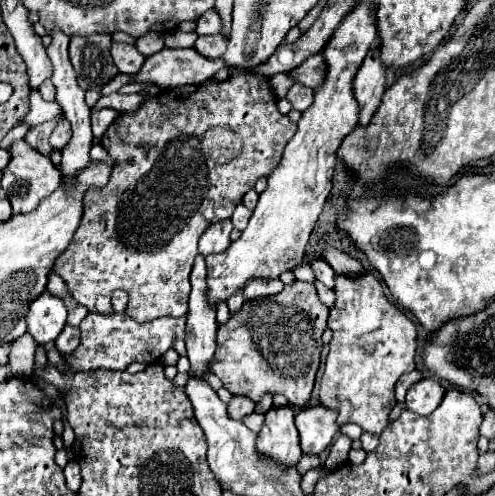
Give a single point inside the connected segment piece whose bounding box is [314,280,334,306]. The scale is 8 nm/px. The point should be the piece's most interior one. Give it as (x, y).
(326, 295)

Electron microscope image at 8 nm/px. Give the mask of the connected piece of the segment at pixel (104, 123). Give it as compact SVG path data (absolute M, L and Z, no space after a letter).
M102 108L98 112L92 112L92 132L96 134L96 140L102 138L102 134L116 120L116 116L118 116L118 112L112 108Z

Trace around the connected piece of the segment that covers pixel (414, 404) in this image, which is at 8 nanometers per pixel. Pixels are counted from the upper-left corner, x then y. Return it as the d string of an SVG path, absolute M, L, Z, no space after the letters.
M422 378L418 384L412 384L408 388L406 394L406 406L408 410L428 416L430 412L434 412L438 408L438 404L444 398L446 388L438 382L438 380L430 380L430 378Z

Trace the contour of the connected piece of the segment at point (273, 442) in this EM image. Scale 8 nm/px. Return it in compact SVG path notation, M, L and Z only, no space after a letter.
M272 406L264 418L266 420L256 438L258 452L278 460L280 464L298 464L302 450L294 426L294 410L290 406Z

